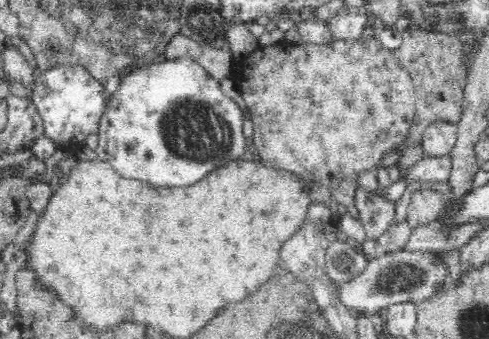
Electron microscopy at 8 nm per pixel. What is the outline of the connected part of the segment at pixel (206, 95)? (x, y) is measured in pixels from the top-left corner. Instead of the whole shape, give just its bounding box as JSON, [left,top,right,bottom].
[97,58,245,186]

